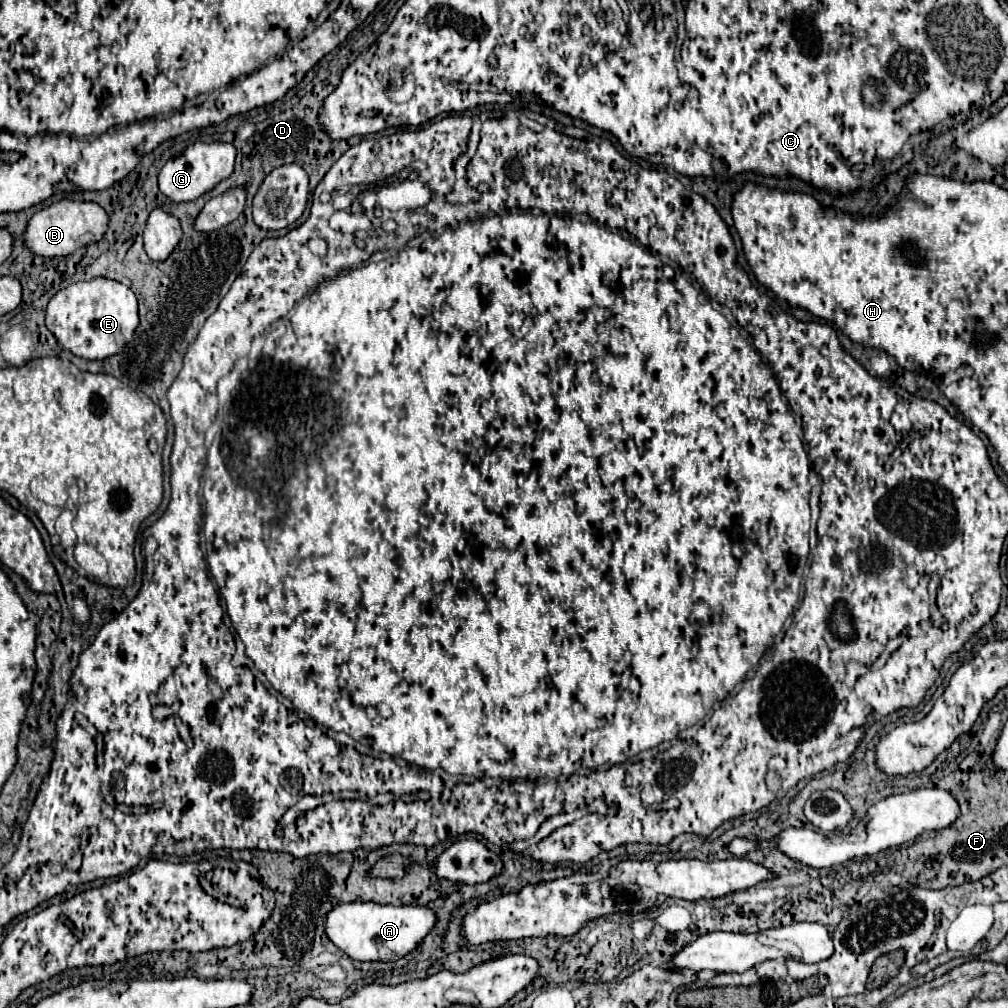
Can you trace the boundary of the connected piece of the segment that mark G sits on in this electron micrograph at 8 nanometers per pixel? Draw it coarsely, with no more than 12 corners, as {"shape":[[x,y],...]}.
{"shape":[[195,142],[159,172],[171,202],[191,202],[229,178],[233,144]]}

